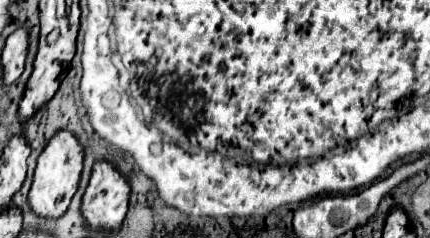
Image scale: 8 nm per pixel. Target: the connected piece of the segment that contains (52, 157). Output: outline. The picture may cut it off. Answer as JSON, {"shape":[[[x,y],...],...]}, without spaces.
{"shape":[[[67,130],[57,132],[37,160],[33,184],[31,184],[31,190],[27,196],[29,206],[35,212],[35,216],[57,220],[65,214],[65,210],[79,186],[81,168],[83,168],[83,146],[77,142],[77,138],[71,132],[67,132]]]}

